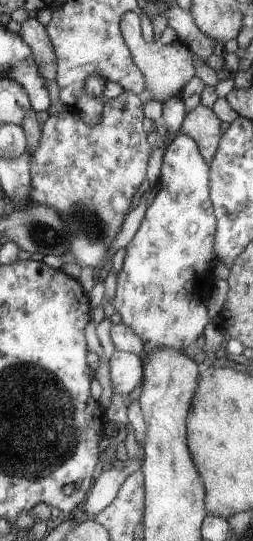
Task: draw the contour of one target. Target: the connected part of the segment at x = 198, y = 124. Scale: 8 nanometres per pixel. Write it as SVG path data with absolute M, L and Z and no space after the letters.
M198 104L192 111L186 113L178 131L170 137L170 142L178 135L191 136L198 144L200 155L209 162L222 139L220 122L210 108Z

